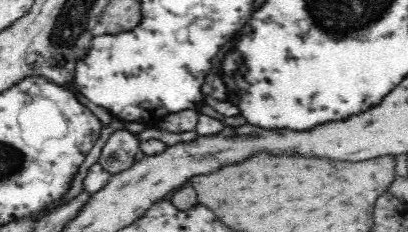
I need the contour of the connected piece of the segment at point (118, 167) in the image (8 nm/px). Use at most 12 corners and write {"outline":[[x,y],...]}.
{"outline":[[139,134],[109,136],[97,162],[113,175],[136,162]]}

